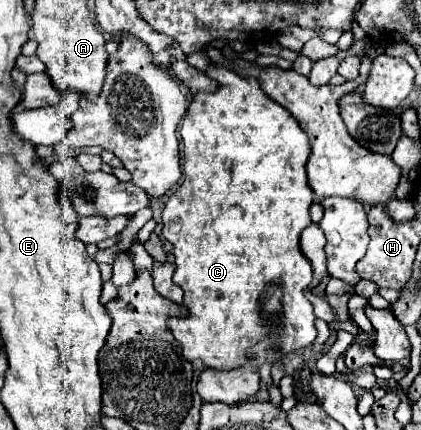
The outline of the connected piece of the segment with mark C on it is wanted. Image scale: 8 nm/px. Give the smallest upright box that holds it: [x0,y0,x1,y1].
[163,63,317,370]

